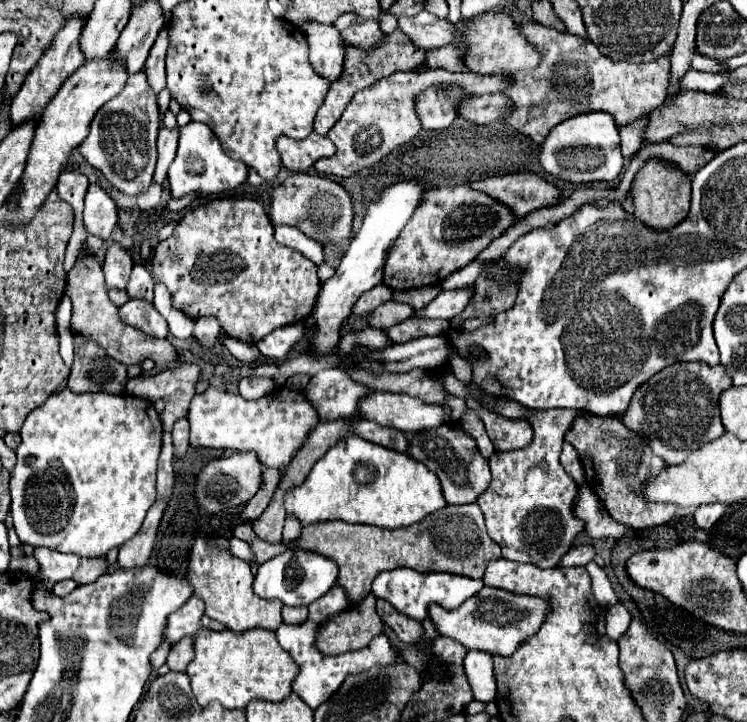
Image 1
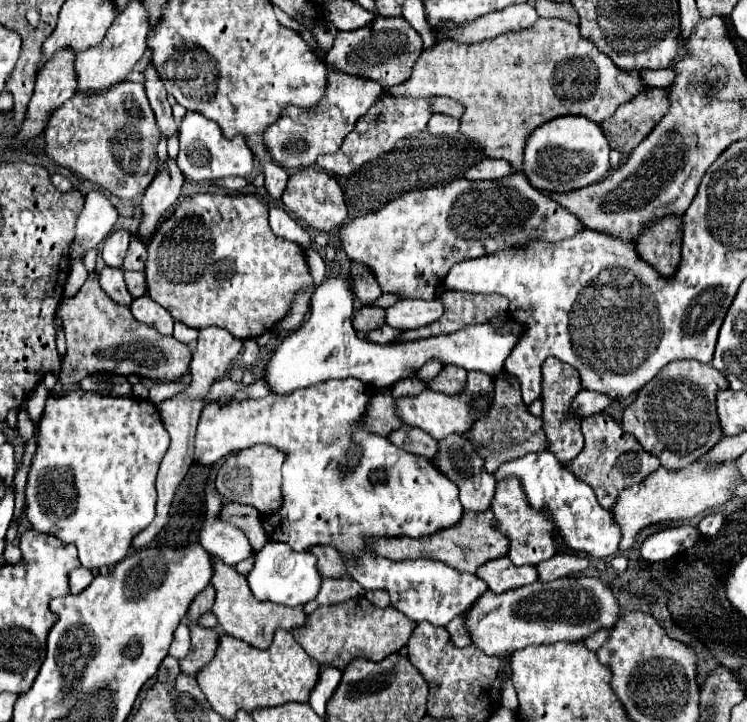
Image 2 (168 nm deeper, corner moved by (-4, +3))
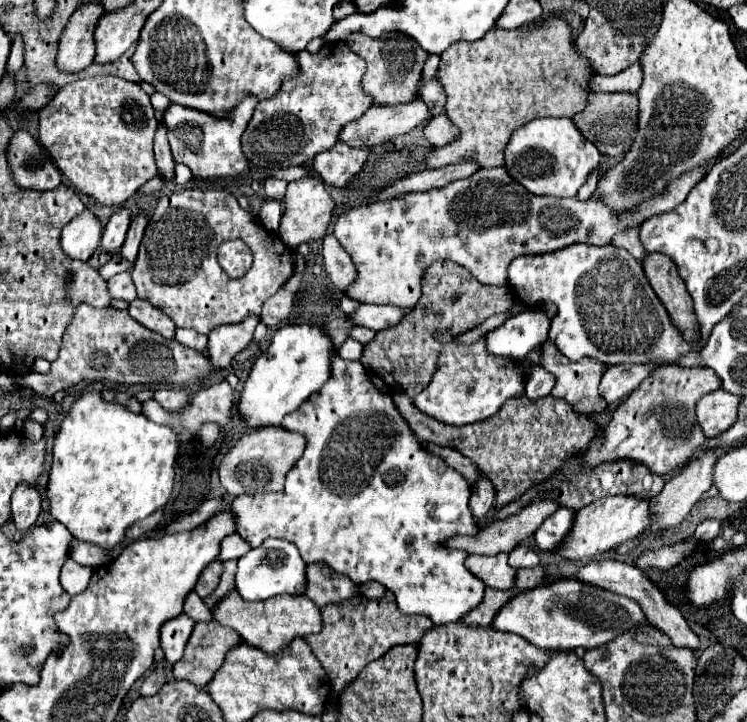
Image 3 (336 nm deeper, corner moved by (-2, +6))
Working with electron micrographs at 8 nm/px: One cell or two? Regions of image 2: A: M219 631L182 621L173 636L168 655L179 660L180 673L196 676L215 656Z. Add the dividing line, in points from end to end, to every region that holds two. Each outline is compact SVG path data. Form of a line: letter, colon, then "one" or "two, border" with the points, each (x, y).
A: two, border (189, 624), (189, 648), (186, 654), (179, 660)

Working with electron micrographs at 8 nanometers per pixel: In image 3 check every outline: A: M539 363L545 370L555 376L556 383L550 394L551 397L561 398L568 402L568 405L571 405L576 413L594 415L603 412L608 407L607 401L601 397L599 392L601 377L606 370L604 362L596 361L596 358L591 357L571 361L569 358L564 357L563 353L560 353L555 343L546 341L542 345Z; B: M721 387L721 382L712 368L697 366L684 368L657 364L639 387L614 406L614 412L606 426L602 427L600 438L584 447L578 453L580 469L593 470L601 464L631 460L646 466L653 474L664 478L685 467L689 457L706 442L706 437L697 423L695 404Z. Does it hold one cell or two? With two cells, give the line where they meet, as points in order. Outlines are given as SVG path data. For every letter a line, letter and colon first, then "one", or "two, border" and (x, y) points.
A: one
B: one

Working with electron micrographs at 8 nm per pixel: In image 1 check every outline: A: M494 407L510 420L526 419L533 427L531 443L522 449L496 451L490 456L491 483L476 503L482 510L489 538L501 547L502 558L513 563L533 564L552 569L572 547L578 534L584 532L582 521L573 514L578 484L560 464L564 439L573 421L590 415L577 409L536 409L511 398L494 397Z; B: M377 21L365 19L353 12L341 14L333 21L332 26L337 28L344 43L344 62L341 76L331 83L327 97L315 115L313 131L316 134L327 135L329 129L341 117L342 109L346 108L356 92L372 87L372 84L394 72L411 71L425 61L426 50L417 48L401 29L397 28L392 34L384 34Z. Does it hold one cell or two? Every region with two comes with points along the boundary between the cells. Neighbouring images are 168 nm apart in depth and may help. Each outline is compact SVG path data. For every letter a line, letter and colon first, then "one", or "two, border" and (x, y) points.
A: one
B: two, border (384, 35), (367, 48), (356, 47), (350, 44), (344, 45)

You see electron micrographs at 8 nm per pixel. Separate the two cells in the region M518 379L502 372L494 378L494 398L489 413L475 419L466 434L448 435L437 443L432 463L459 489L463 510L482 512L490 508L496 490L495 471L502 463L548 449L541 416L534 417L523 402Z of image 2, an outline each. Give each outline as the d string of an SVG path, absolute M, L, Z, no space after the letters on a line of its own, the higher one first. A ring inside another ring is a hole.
M504 371L494 378L494 398L489 413L480 419L475 419L472 428L466 432L466 437L485 461L485 470L488 473L494 474L502 463L521 458L528 453L548 449L541 416L534 417L530 413L528 405L523 402L519 387L518 379Z
M455 433L441 439L437 443L437 451L432 463L440 473L457 485L463 510L482 512L490 508L496 490L496 479L492 473L485 470L485 461L477 453L477 448L473 446L466 434Z

